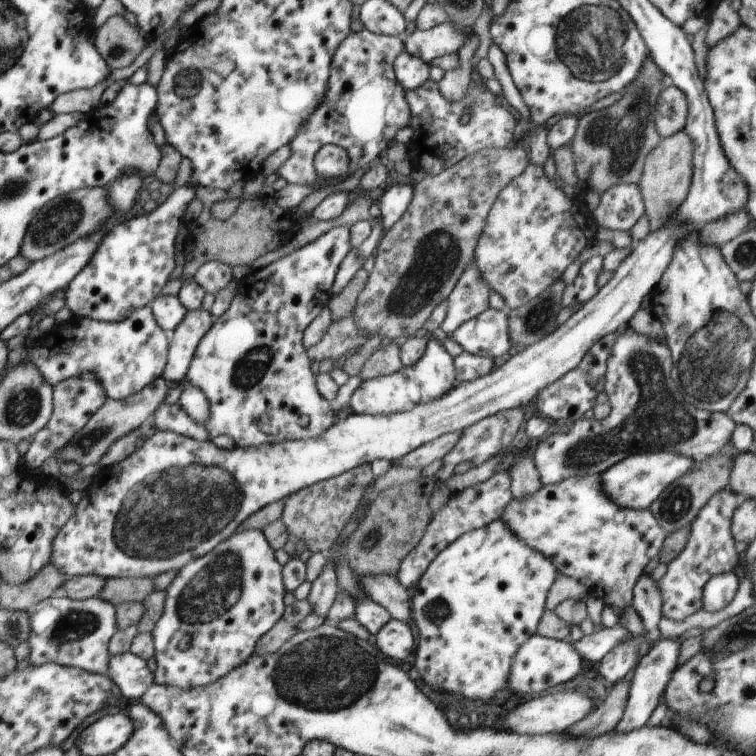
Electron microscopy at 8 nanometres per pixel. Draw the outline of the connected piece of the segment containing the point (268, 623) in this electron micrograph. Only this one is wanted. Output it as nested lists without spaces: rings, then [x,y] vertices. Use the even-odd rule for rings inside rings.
[[[246,530],[232,534],[212,553],[188,562],[178,571],[166,590],[162,617],[151,633],[158,665],[154,676],[157,685],[190,689],[213,684],[241,666],[254,654],[259,639],[282,619],[285,612],[283,567],[261,530]]]

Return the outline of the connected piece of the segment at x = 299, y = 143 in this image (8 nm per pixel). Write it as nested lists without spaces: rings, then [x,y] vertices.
[[[367,29],[351,33],[336,50],[331,63],[329,88],[324,101],[312,114],[312,117],[300,128],[299,134],[288,146],[291,156],[286,163],[276,172],[279,177],[284,177],[288,184],[298,184],[304,180],[314,178],[312,160],[318,150],[325,145],[335,144],[344,148],[349,160],[356,166],[370,167],[376,160],[381,159],[385,150],[394,142],[396,132],[410,124],[411,111],[405,100],[405,89],[396,79],[393,63],[405,48],[404,37],[373,34]]]

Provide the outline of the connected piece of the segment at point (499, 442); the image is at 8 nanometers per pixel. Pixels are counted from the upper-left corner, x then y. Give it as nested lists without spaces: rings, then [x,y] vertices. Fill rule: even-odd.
[[[517,407],[516,409],[501,411],[493,416],[480,420],[480,422],[473,426],[464,428],[456,446],[443,459],[443,469],[434,476],[434,480],[437,483],[446,484],[446,481],[455,474],[454,469],[456,466],[461,462],[472,462],[475,467],[486,462],[489,458],[496,456],[503,448],[507,448],[512,440],[514,440],[518,430],[520,430],[522,422],[524,422],[525,410],[525,408]]]

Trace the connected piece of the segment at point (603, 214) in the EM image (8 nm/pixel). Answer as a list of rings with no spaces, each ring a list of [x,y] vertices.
[[[620,184],[605,191],[598,208],[593,211],[596,226],[616,231],[630,231],[645,215],[645,205],[636,184]]]

